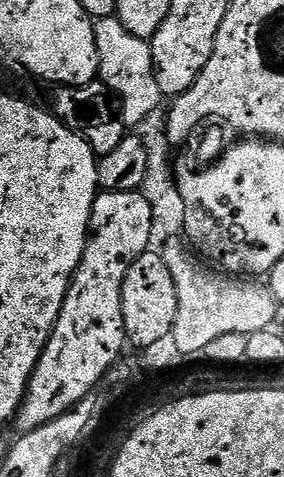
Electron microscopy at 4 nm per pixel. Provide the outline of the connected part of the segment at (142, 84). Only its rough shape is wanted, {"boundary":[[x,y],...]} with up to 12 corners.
{"boundary":[[94,22],[98,76],[136,127],[160,108],[152,46]]}

